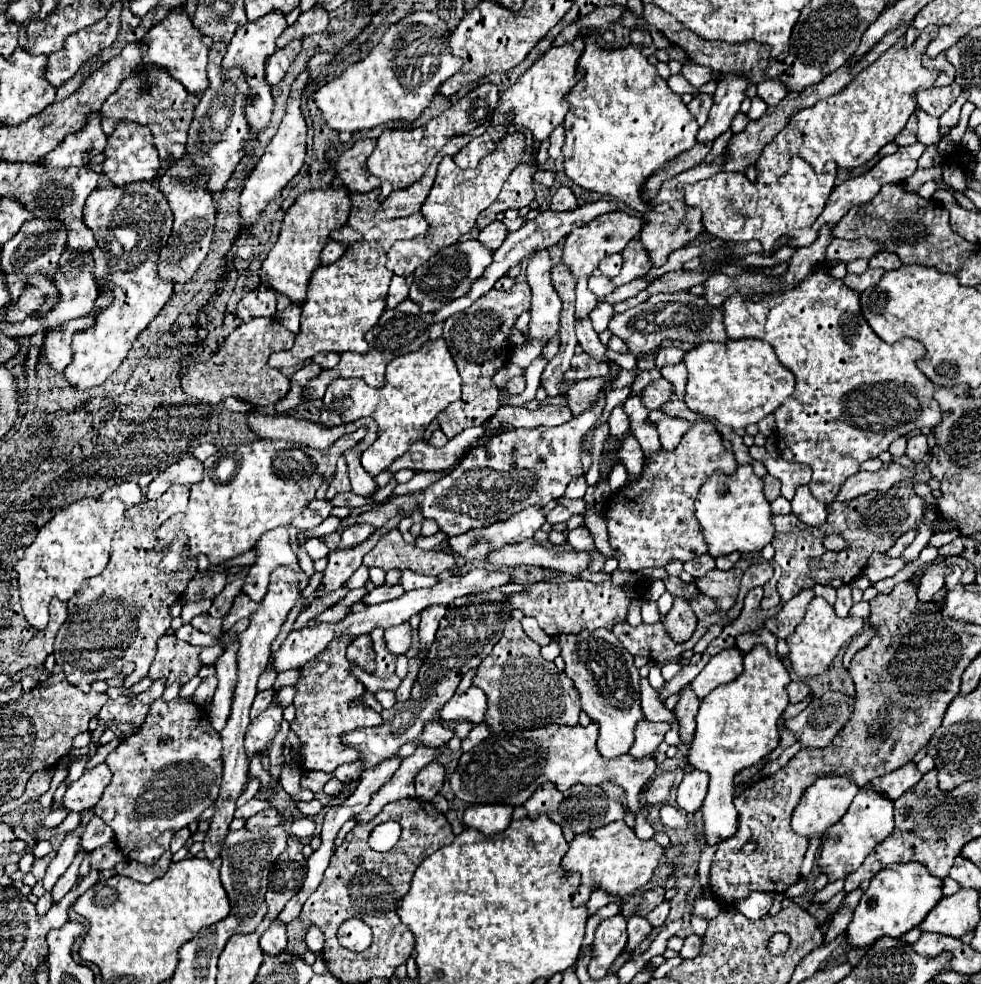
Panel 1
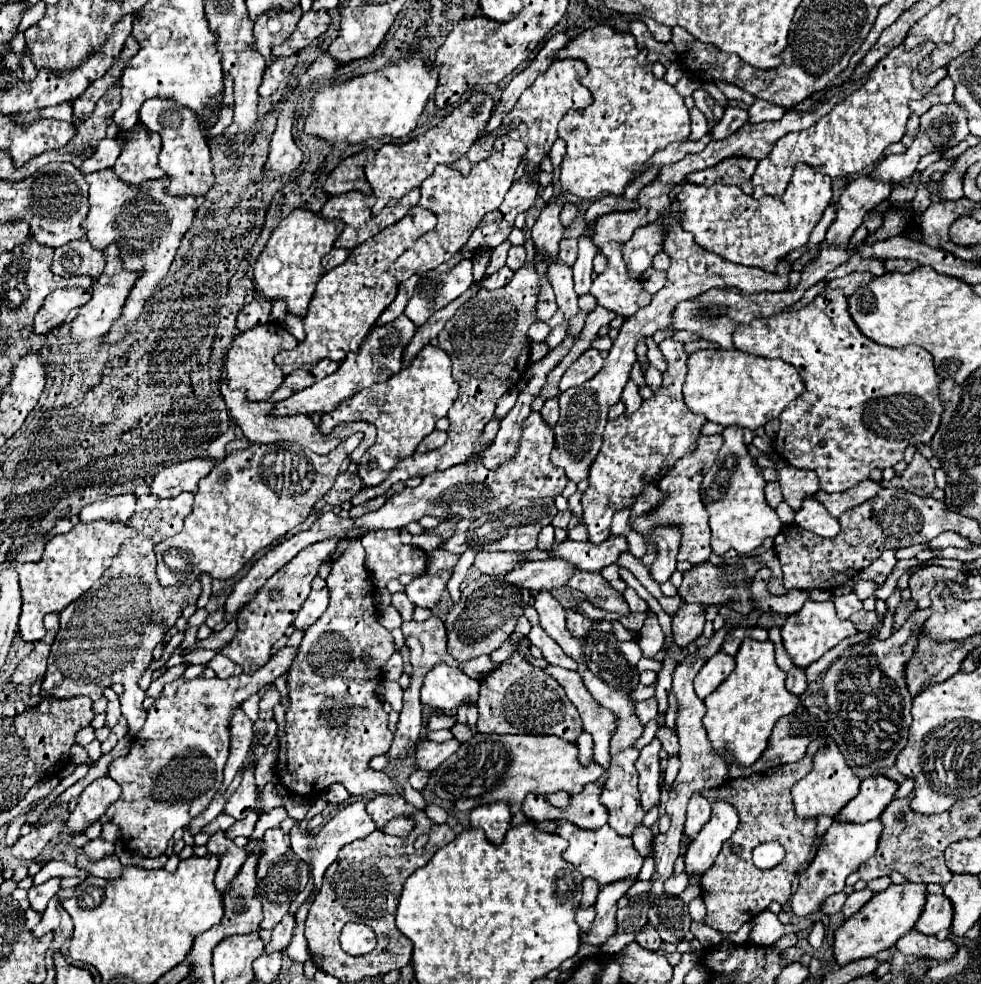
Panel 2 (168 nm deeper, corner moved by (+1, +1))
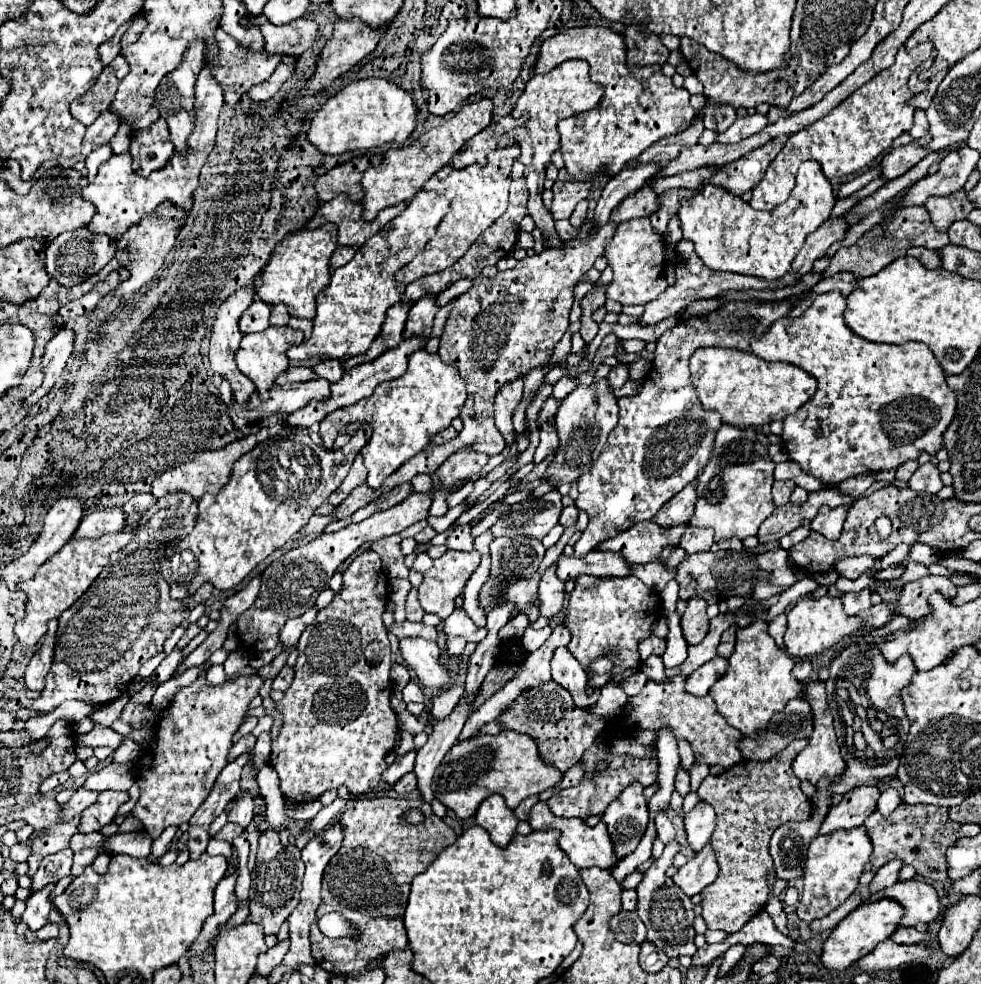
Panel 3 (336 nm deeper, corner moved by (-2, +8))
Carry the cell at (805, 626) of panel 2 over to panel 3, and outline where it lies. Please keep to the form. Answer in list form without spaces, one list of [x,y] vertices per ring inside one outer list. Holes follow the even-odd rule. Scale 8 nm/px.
[[[823,596],[823,598],[801,598],[787,614],[787,632],[785,632],[785,650],[789,656],[803,658],[819,654],[831,646],[841,644],[847,636],[855,634],[865,626],[863,618],[847,616],[839,598]]]

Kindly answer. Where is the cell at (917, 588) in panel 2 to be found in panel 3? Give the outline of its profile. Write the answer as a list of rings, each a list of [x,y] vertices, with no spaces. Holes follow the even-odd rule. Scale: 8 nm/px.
[[[927,576],[927,578],[915,580],[915,582],[907,582],[903,586],[899,604],[895,606],[895,614],[901,614],[911,620],[931,614],[931,606],[927,604],[927,598],[933,592],[941,592],[945,596],[945,600],[953,600],[957,594],[957,588],[945,576]]]

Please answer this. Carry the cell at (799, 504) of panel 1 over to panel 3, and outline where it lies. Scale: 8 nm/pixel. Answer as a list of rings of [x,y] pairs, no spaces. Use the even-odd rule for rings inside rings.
[[[823,506],[817,514],[817,518],[811,522],[811,528],[819,534],[823,534],[827,540],[839,540],[841,530],[843,530],[843,522],[847,518],[847,510],[849,506],[837,506],[837,508],[827,508]]]

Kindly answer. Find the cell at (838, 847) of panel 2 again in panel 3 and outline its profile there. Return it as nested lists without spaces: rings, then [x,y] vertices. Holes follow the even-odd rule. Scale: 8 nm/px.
[[[863,826],[855,830],[837,830],[829,836],[817,836],[807,852],[807,866],[805,866],[805,888],[803,898],[797,904],[797,916],[805,922],[813,922],[817,918],[827,916],[837,906],[841,906],[857,888],[859,878],[863,874],[865,864],[871,856],[871,840]]]

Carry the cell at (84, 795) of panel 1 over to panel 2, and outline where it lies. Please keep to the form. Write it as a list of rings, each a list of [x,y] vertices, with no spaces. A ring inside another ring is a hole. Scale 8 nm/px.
[[[100,777],[92,781],[78,797],[76,809],[68,817],[68,827],[74,833],[82,833],[90,823],[104,815],[104,809],[116,801],[122,793],[122,787],[112,777]]]

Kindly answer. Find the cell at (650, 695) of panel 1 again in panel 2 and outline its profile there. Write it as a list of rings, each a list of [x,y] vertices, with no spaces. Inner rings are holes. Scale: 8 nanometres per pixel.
[[[666,725],[658,727],[656,737],[662,741],[662,749],[668,751],[668,755],[678,753],[678,737],[676,737],[676,733],[670,727],[666,727]]]

